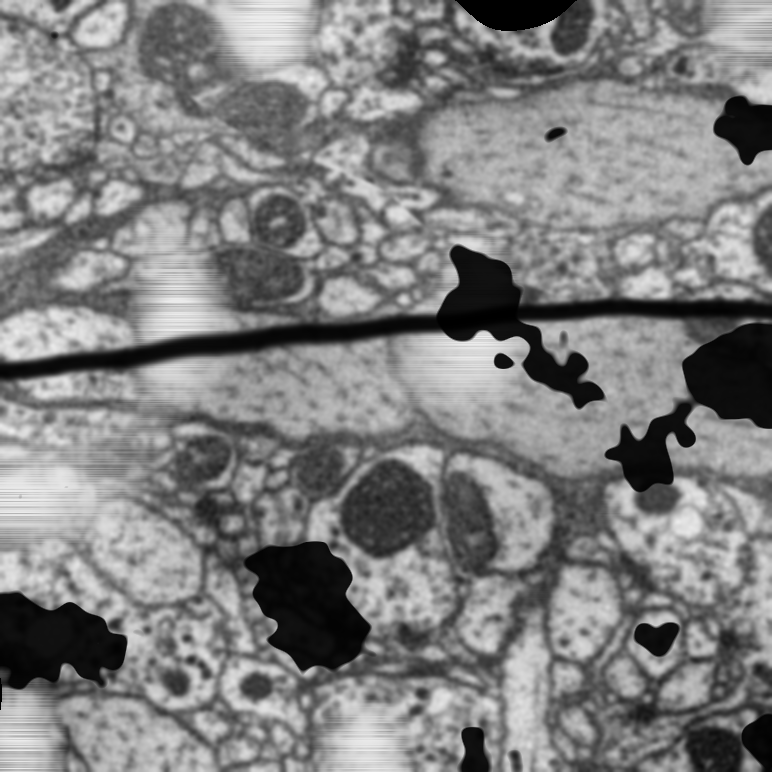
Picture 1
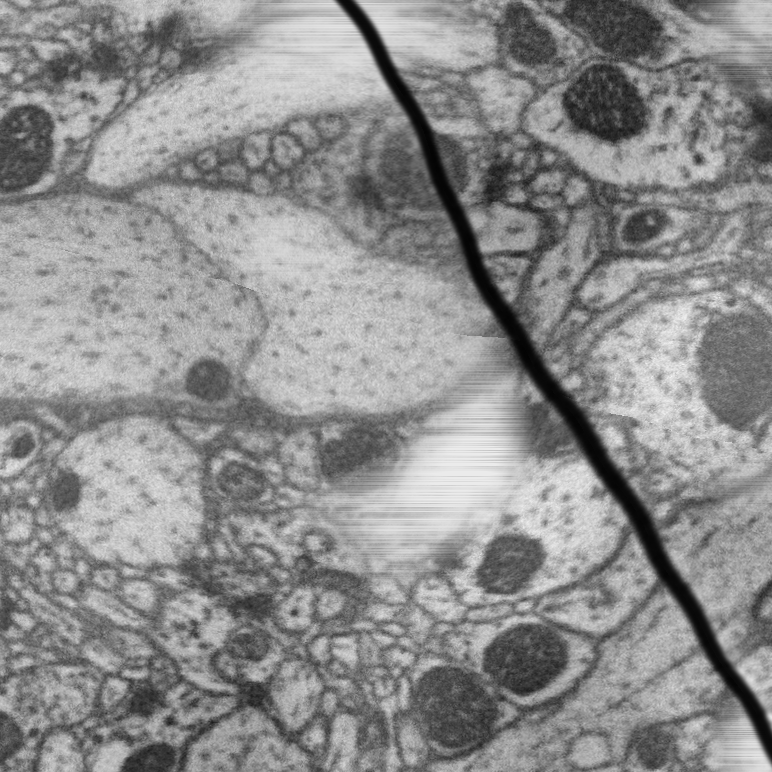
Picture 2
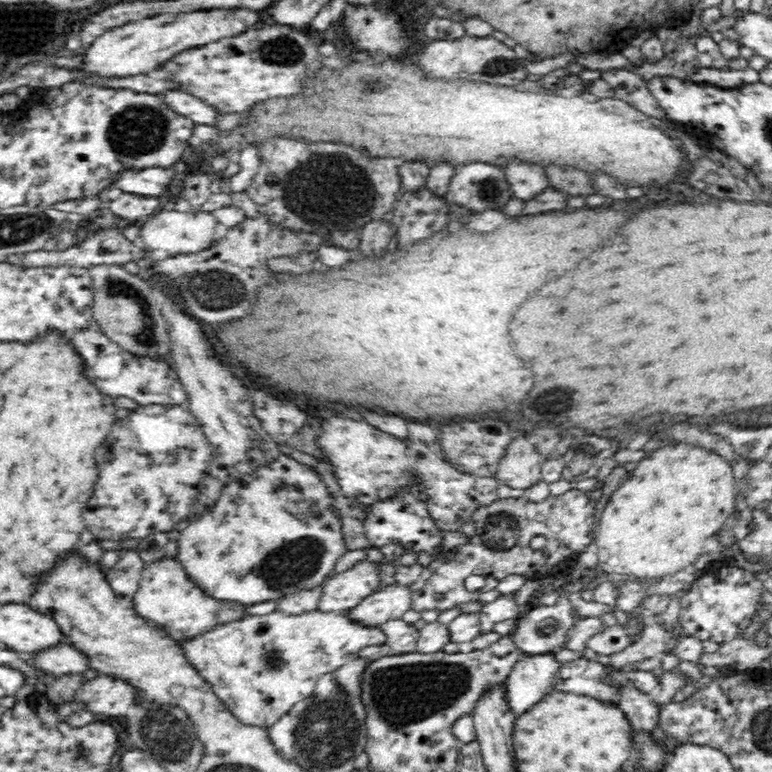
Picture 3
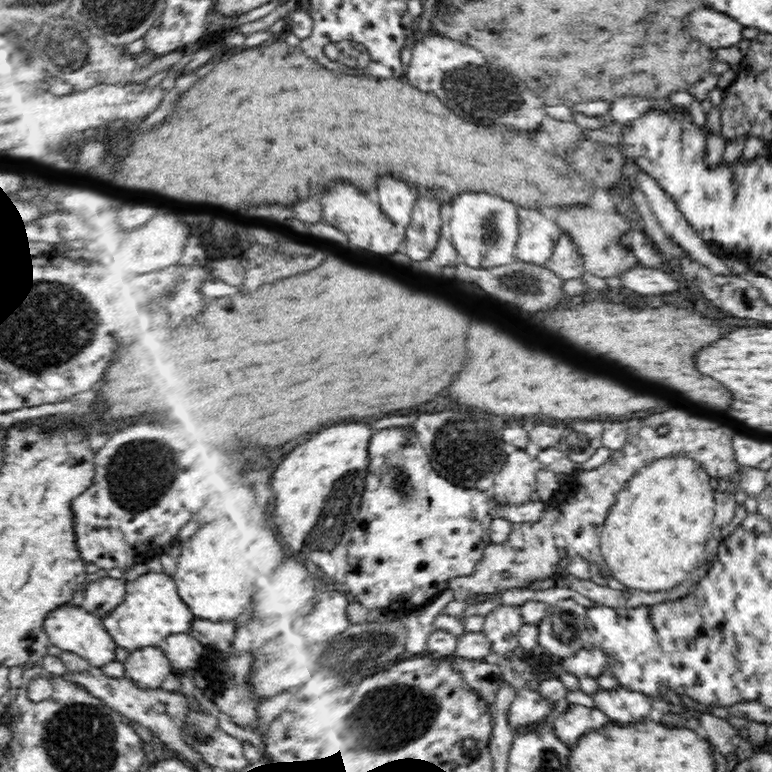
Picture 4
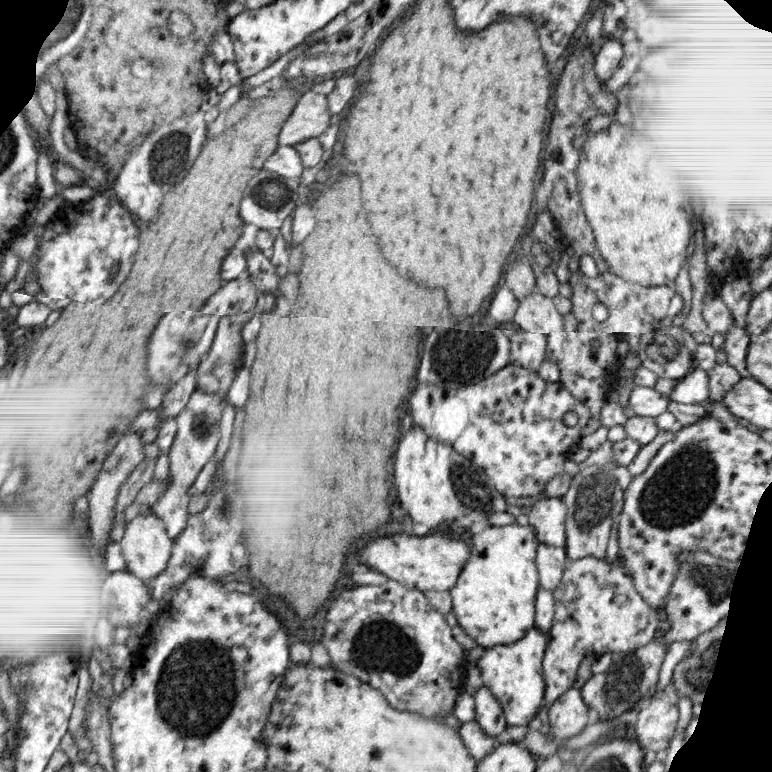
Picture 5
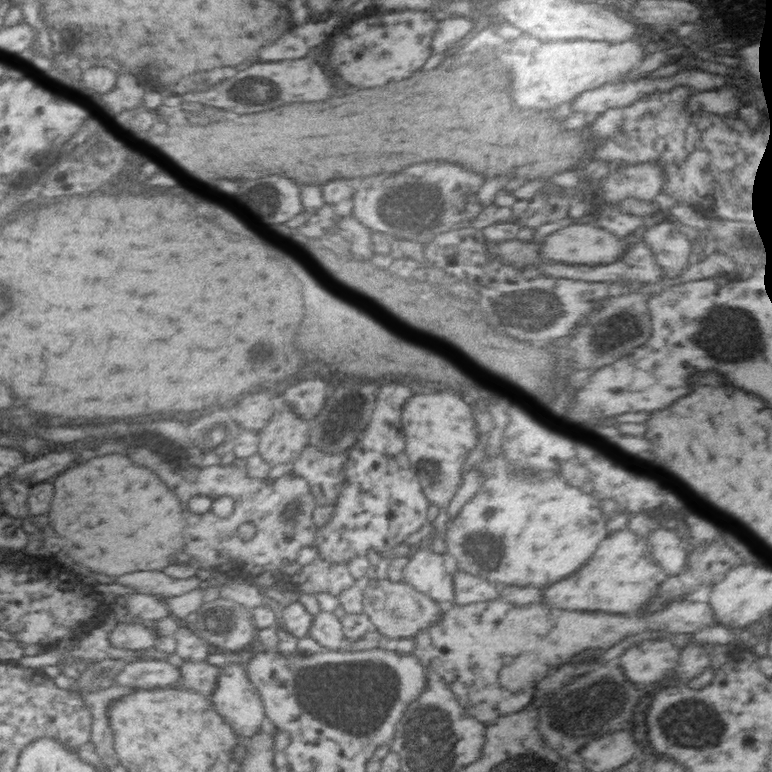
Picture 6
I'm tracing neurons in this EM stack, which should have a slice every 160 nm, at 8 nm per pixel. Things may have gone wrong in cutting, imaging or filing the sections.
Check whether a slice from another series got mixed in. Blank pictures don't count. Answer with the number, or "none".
none

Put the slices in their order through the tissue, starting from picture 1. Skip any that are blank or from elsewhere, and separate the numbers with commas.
1, 4, 5, 6, 3, 2

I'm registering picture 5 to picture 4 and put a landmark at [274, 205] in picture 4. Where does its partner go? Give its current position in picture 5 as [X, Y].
[147, 415]

